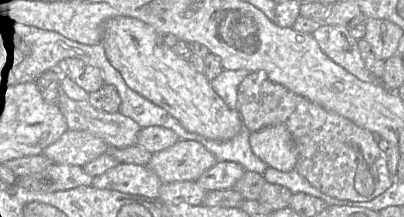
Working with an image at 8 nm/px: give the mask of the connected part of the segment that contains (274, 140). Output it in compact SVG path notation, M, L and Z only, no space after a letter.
M285 125L268 126L251 132L249 143L253 153L268 167L282 172L294 170L297 162L297 149Z

